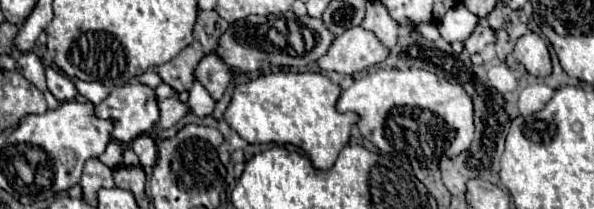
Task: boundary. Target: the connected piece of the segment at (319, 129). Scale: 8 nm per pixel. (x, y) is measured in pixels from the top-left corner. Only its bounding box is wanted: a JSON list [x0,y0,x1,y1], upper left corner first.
[223,70,357,170]

